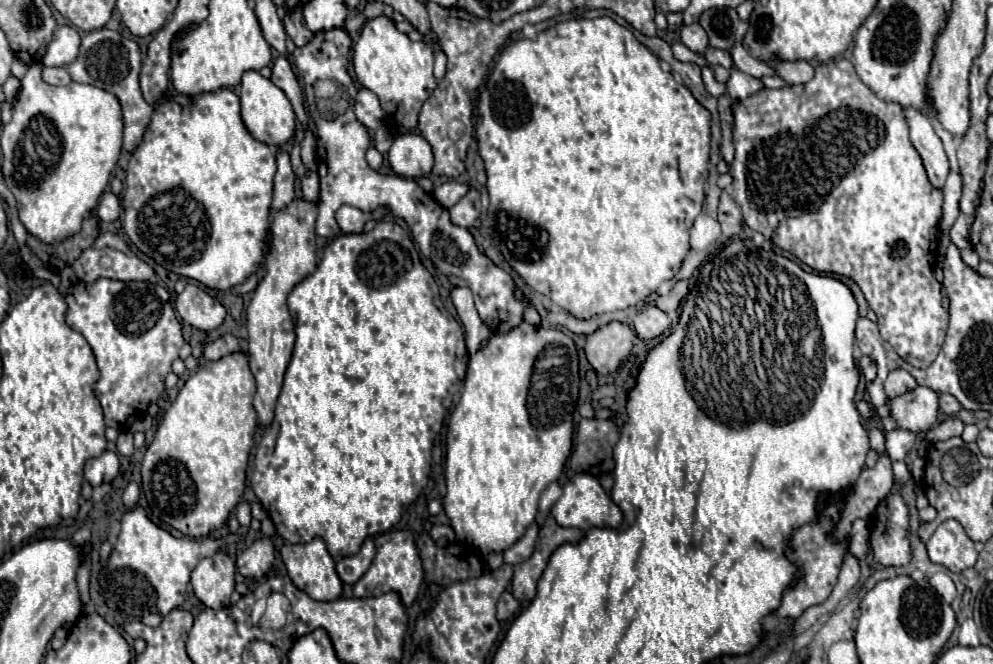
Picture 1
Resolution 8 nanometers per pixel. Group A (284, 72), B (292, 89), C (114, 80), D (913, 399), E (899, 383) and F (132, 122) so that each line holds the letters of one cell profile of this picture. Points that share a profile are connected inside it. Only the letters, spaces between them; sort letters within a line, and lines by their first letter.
A B
C F
D
E

